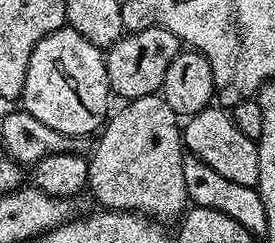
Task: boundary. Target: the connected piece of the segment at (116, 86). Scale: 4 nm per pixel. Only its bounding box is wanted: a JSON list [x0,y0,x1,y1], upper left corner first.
[106,25,181,100]

